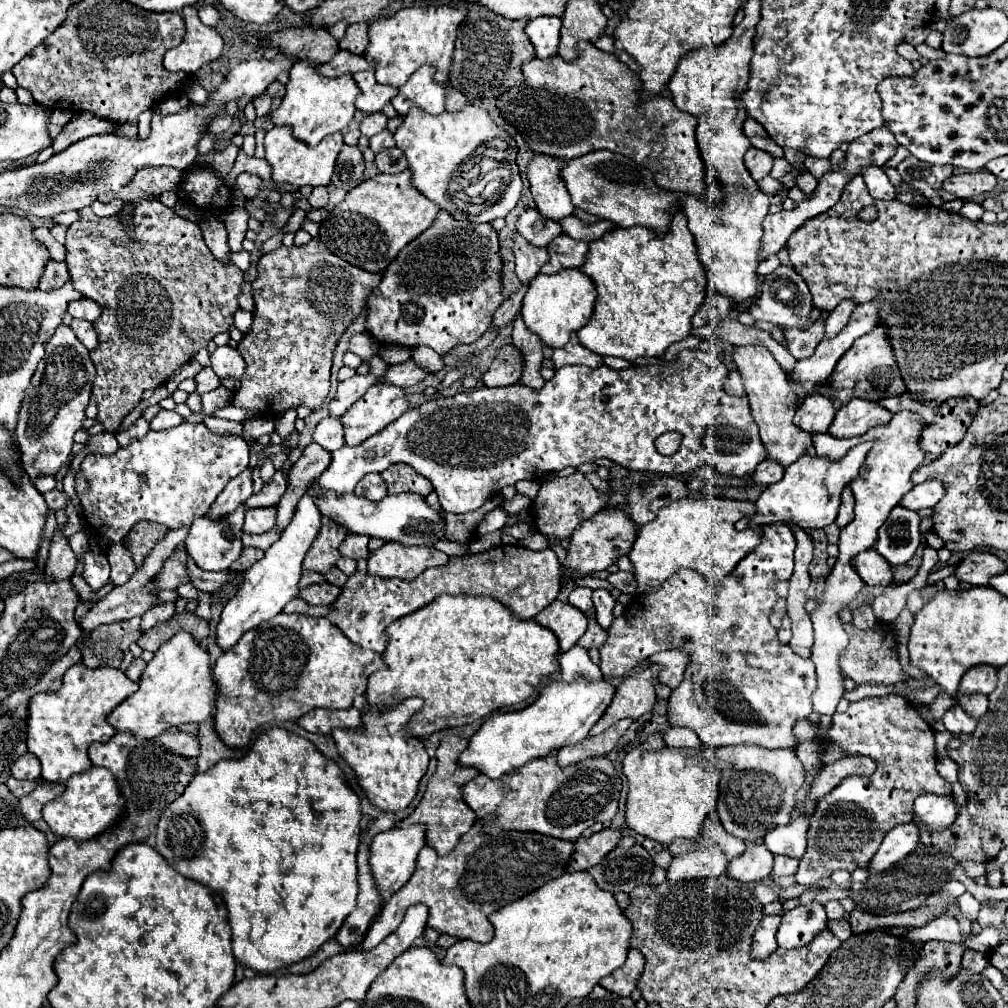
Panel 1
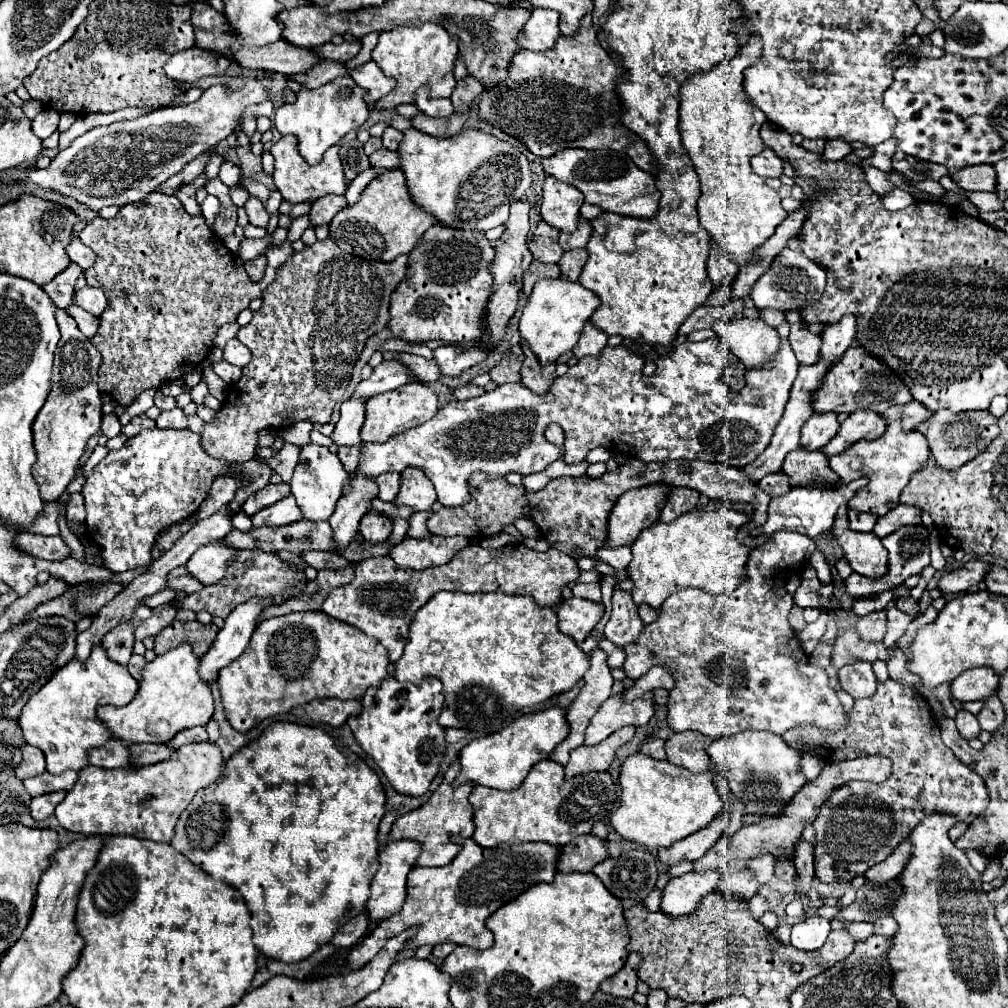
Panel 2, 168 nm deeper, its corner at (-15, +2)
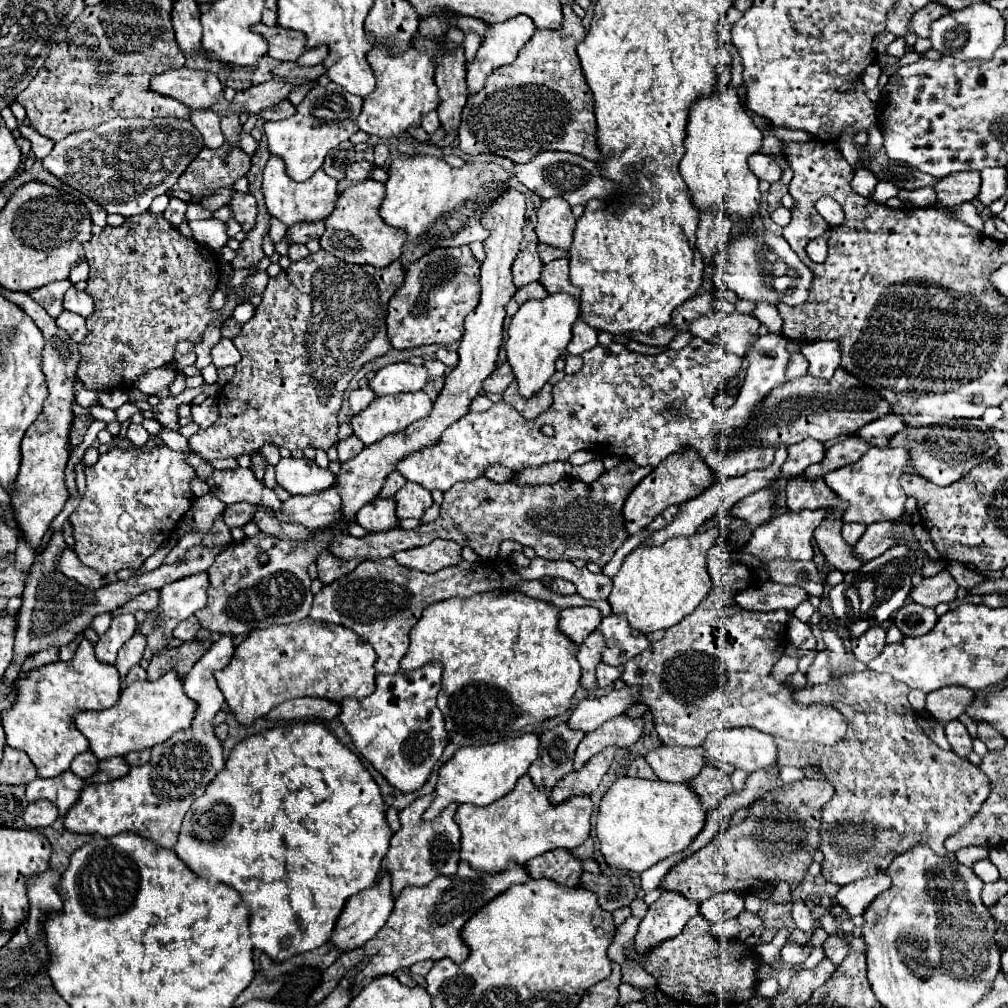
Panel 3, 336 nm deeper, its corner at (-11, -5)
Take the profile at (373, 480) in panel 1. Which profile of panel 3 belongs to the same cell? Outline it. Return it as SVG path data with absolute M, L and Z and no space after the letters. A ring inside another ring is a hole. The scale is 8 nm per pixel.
M393 471L391 475L387 475L387 479L385 479L385 485L383 485L383 489L381 489L381 493L379 493L379 497L383 497L383 499L389 499L389 497L393 497L403 485L405 485L405 477L399 473L399 471Z

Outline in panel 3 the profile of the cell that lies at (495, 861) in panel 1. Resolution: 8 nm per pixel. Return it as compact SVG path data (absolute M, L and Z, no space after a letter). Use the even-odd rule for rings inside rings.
M459 863L457 875L453 877L441 875L427 887L405 887L395 899L395 909L385 927L365 945L369 963L355 977L355 983L361 983L365 977L395 973L423 959L439 961L449 957L455 963L463 963L469 957L469 947L461 939L463 925L481 909L481 905L493 901L511 885L527 881L531 881L531 875L527 875L527 867L523 863L509 863L507 869L495 875L487 875L471 869L467 863Z

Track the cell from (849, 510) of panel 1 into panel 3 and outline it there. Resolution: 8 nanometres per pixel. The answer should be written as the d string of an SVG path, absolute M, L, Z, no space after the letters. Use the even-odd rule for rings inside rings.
M845 523L845 525L843 525L843 539L845 539L849 545L855 545L855 543L861 539L861 535L863 535L865 529L867 529L867 527L861 525L861 523Z

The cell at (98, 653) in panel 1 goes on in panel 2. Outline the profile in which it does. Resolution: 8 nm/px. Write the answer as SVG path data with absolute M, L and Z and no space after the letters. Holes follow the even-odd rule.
M139 606L135 612L135 616L131 616L129 622L119 622L113 630L109 630L103 636L103 648L107 650L107 656L113 662L119 664L127 664L131 658L131 646L133 646L133 630L139 626L141 620L145 620L151 614L151 608L147 606Z

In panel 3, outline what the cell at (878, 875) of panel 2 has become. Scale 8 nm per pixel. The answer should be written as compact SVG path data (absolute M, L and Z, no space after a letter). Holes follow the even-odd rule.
M887 873L859 879L855 883L849 883L847 887L841 887L841 891L835 895L835 901L843 905L849 915L863 915L867 905L887 887L891 887L891 877Z

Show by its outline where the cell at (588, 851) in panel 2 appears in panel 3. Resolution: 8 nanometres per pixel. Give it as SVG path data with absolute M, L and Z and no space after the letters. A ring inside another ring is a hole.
M555 849L527 861L527 871L533 879L547 877L567 887L573 887L573 885L581 885L579 875L583 873L583 865L581 859L575 857L571 851Z

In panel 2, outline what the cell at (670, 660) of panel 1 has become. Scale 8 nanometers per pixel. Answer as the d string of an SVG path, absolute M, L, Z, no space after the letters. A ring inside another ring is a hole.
M663 666L651 668L645 676L641 676L639 680L635 680L633 686L625 688L621 692L621 696L623 696L623 700L635 700L635 698L639 698L645 692L651 692L655 688L665 688L665 690L671 690L673 688L671 672L667 672L667 668L663 668Z

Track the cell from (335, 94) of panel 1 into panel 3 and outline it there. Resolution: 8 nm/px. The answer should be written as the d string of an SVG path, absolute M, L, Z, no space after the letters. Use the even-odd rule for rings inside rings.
M337 83L315 85L307 97L295 107L295 115L281 121L267 121L265 135L269 139L269 153L283 157L287 165L287 175L295 181L307 181L325 161L327 153L337 147L341 141L347 141L353 133L359 131L355 127L355 119L359 117L363 99L347 93Z

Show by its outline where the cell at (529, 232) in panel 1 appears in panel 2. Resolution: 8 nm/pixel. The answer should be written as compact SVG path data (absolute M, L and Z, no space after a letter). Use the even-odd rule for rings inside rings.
M539 222L539 226L535 228L535 234L533 234L533 240L527 244L527 248L529 248L529 252L533 254L535 260L539 260L543 264L559 260L563 250L559 248L555 236L559 236L555 232L555 228L551 228L549 224Z

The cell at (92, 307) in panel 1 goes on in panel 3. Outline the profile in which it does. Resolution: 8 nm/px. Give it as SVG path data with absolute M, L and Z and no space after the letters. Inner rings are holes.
M71 287L63 297L63 307L81 317L89 317L93 313L93 299L85 291L77 291Z

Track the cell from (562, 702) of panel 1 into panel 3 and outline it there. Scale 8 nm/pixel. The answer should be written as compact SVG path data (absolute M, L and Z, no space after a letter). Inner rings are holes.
M525 733L521 737L505 739L491 745L479 747L461 747L455 755L439 769L439 781L435 789L435 799L431 807L425 811L423 819L435 819L441 809L445 809L451 801L455 803L473 803L473 805L491 805L503 795L507 795L519 777L527 773L531 763L539 755L539 735Z

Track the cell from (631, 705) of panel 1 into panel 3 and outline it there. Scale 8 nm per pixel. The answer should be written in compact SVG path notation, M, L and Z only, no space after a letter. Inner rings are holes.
M615 717L607 723L603 723L595 733L587 733L585 739L579 743L575 751L575 769L581 769L593 755L603 751L609 745L617 747L629 747L633 745L643 733L643 717Z

